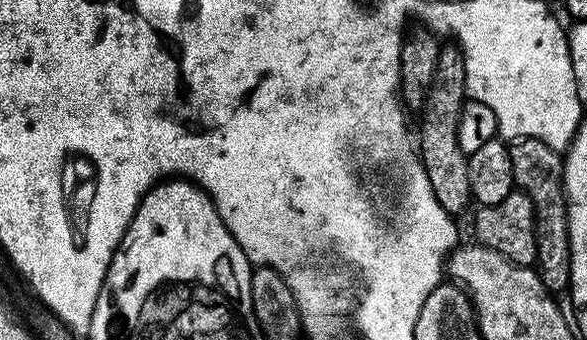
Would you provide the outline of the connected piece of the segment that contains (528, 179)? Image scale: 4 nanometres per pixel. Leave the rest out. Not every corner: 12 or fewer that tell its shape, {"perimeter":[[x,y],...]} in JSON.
{"perimeter":[[509,144],[515,184],[534,202],[536,270],[570,285],[563,152]]}

